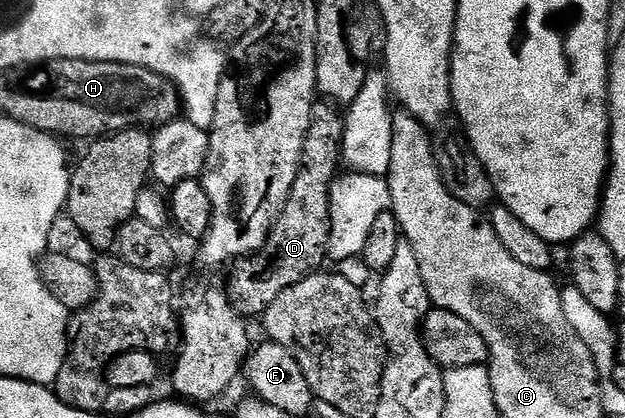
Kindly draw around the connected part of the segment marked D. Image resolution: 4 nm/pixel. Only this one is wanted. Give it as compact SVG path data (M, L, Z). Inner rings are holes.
M315 103L304 138L302 160L298 164L298 173L294 185L290 187L286 204L262 248L245 257L230 276L228 295L239 316L261 317L279 294L323 267L322 260L327 259L326 242L330 232L330 187L336 175L334 163L337 165L340 160L343 123L343 113L333 103Z

